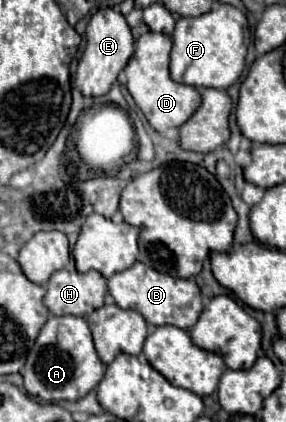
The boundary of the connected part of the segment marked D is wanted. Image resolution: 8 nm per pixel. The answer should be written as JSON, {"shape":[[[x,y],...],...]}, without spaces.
{"shape":[[[147,31],[135,43],[135,53],[129,59],[125,73],[127,73],[127,89],[135,99],[137,107],[143,111],[147,121],[153,129],[165,131],[169,127],[181,127],[199,107],[201,97],[195,87],[175,83],[169,77],[169,51],[171,51],[171,37],[163,33]]]}

